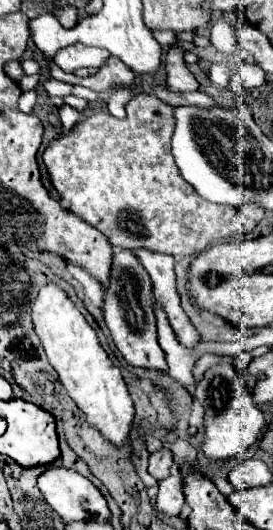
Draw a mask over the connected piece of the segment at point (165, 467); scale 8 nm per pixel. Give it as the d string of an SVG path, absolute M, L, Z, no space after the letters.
M162 448L154 454L150 454L150 466L148 466L148 472L160 482L162 478L168 478L170 476L170 466L174 464L174 458L172 458L172 452L168 448Z

